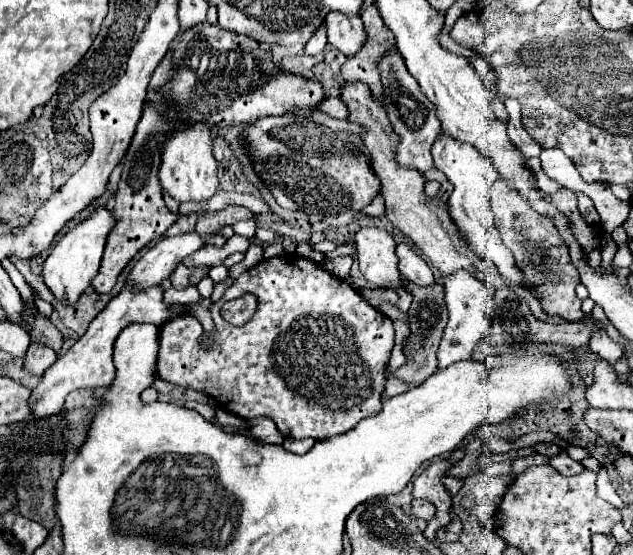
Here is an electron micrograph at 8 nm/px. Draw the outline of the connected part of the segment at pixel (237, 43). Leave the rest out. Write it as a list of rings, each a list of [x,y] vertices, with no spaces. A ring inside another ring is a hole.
[[[207,23],[191,27],[171,43],[171,53],[175,75],[171,83],[157,87],[157,93],[163,95],[161,101],[147,103],[143,107],[141,121],[125,155],[125,165],[113,205],[115,227],[107,235],[101,269],[93,279],[93,289],[97,293],[111,291],[123,267],[145,245],[149,245],[153,239],[163,237],[165,231],[177,221],[177,215],[173,215],[165,207],[163,189],[157,179],[159,155],[171,131],[175,131],[179,125],[195,123],[239,127],[259,117],[283,115],[293,109],[317,111],[321,101],[325,99],[325,89],[319,81],[283,73],[283,69],[273,61],[267,45],[253,41],[251,37],[225,31],[219,25]]]

